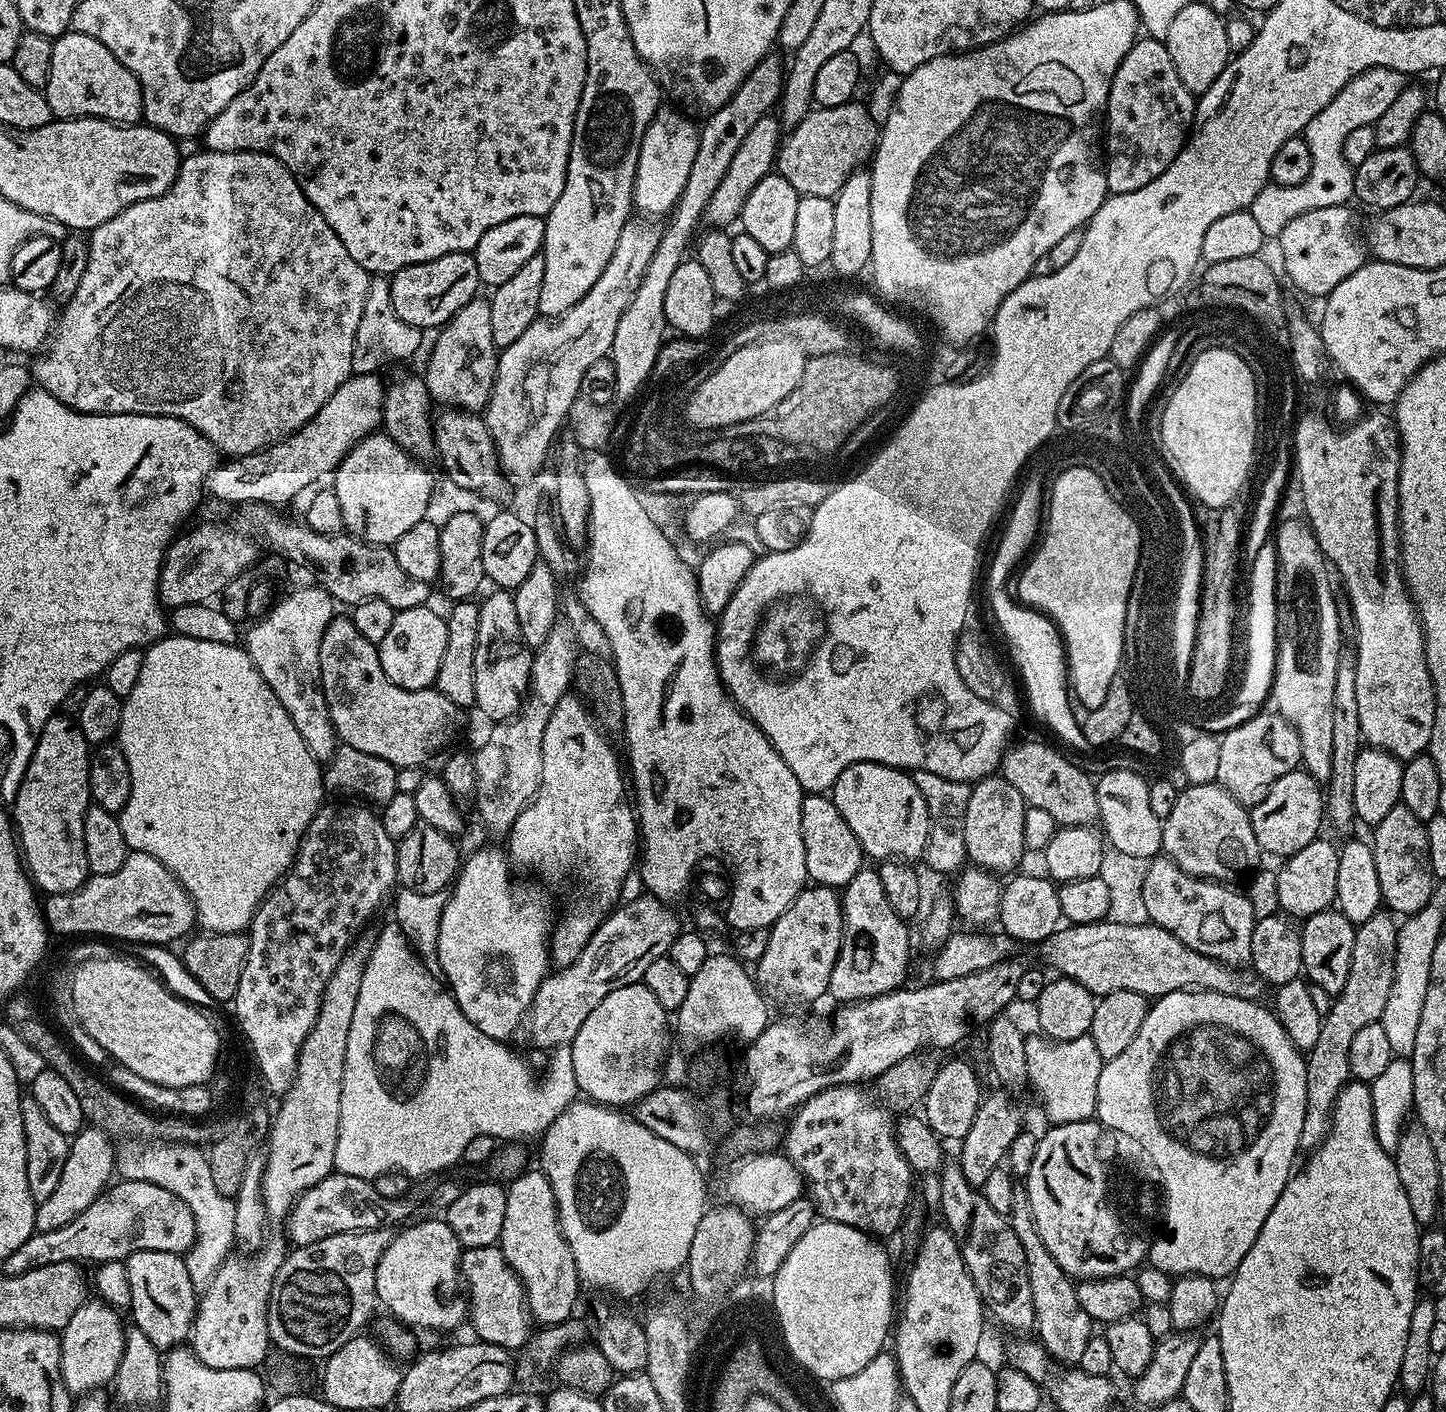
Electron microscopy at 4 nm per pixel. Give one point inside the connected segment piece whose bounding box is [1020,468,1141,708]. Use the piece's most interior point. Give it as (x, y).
(1083, 575)

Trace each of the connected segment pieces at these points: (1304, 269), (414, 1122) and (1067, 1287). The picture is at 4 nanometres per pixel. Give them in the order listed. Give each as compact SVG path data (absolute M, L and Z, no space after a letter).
M1340 204L1334 206L1327 206L1321 209L1309 210L1304 214L1298 215L1298 218L1291 219L1290 222L1286 224L1286 228L1282 230L1280 236L1278 237L1278 243L1280 243L1280 256L1284 259L1284 272L1283 275L1286 277L1288 275L1288 280L1297 288L1300 292L1305 292L1308 296L1320 296L1319 298L1326 298L1334 290L1334 286L1338 286L1338 282L1342 282L1342 278L1350 278L1350 274L1354 274L1354 270L1358 270L1364 263L1366 263L1366 244L1363 239L1360 240L1356 237L1356 224L1352 221L1351 207L1348 204Z
M388 922L384 928L384 936L375 937L372 956L366 962L362 974L362 990L358 990L358 1002L354 1002L354 1018L350 1022L350 1038L346 1038L346 1066L342 1078L342 1114L338 1122L338 1146L334 1150L335 1171L375 1182L379 1176L388 1172L401 1172L403 1176L432 1176L435 1172L444 1172L447 1168L458 1165L464 1159L466 1146L478 1134L490 1134L497 1142L528 1142L531 1136L543 1137L544 1132L566 1110L566 1106L575 1104L578 1099L578 1089L574 1076L573 1059L570 1047L555 1049L548 1060L548 1073L539 1080L528 1069L528 1064L520 1056L508 1052L507 1043L490 1038L466 1018L466 1014L458 1006L451 991L446 990L438 976L431 973L415 949L409 944L402 929L396 923Z
M1023 1183L1014 1186L1014 1203L1010 1205L1007 1219L1012 1221L1014 1234L1018 1234L1018 1242L1022 1242L1022 1250L1026 1250L1026 1274L1033 1294L1035 1318L1034 1332L1040 1336L1039 1343L1052 1355L1052 1359L1061 1366L1079 1365L1086 1347L1086 1342L1094 1335L1094 1321L1078 1302L1076 1284L1073 1277L1066 1275L1062 1266L1054 1262L1054 1254L1046 1250L1046 1242L1042 1242L1042 1234L1038 1234L1034 1222L1034 1210L1030 1210L1028 1189Z

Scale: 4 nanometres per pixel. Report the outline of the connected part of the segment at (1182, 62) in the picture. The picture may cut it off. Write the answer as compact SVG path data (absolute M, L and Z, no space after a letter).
M1190 2L1178 10L1174 22L1170 22L1168 31L1168 53L1174 62L1174 70L1178 70L1178 78L1182 78L1182 86L1194 94L1202 94L1214 86L1218 74L1228 65L1230 53L1226 40L1225 17L1219 16L1210 6L1202 6L1199 2Z

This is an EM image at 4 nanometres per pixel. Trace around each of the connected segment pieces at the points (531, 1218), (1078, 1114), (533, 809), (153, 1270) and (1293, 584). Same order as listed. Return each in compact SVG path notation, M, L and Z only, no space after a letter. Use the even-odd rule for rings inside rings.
M526 1170L517 1176L506 1188L506 1219L502 1222L502 1234L498 1246L510 1262L510 1266L518 1274L528 1299L528 1309L537 1325L549 1326L560 1324L564 1320L573 1319L576 1308L576 1295L582 1291L580 1275L574 1266L574 1254L570 1254L570 1246L566 1242L564 1232L560 1228L560 1215L554 1198L554 1190L550 1182L539 1170Z
M1029 1035L1024 1041L1028 1081L1040 1098L1048 1122L1069 1124L1091 1119L1096 1113L1098 1076L1103 1068L1103 1060L1095 1049L1091 1035L1064 1041L1050 1041L1043 1035L1035 1035Z
M575 695L558 698L554 714L550 714L550 722L546 722L546 734L542 734L540 788L536 791L535 801L514 822L506 837L507 855L517 869L520 867L528 872L540 871L548 880L573 876L580 883L576 897L569 902L568 909L558 916L552 930L550 960L557 969L570 967L582 954L586 942L590 942L600 921L613 911L614 905L621 899L620 891L623 890L628 875L631 872L633 875L634 865L638 860L638 821L626 791L625 773L624 776L620 773L621 757L620 760L616 757L615 750L608 745L608 736L598 727L597 721L588 717L582 702L584 700Z
M142 1250L128 1256L125 1268L130 1282L131 1323L136 1324L138 1330L142 1330L142 1334L146 1334L146 1338L150 1338L150 1342L154 1342L158 1349L181 1347L189 1339L198 1303L198 1291L190 1280L189 1271L186 1270L184 1256L162 1250Z
M1303 519L1300 520L1288 520L1274 532L1276 560L1280 563L1280 569L1274 572L1277 656L1270 700L1272 704L1276 703L1275 711L1290 722L1298 734L1303 771L1311 774L1315 780L1327 782L1334 758L1332 703L1334 678L1338 674L1338 662L1342 655L1342 633L1338 599L1332 593L1330 565L1311 527Z

